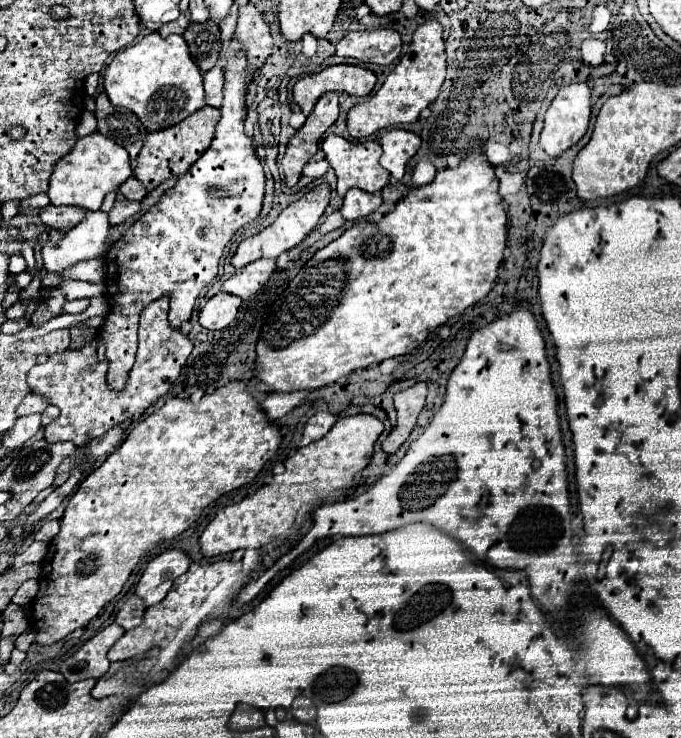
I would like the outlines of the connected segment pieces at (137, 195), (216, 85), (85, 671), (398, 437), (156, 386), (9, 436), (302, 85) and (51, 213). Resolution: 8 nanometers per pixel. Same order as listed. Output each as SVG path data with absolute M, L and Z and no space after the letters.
M129 177L121 187L119 187L119 193L129 199L129 201L141 201L147 193L147 189L135 179L135 177Z
M219 65L203 73L203 85L205 85L205 101L211 107L221 107L223 99L223 71Z
M109 625L103 631L99 631L95 637L83 643L83 647L69 657L61 665L61 673L69 683L83 681L83 679L99 679L107 673L109 669L109 659L107 651L113 647L113 643L123 635L125 631L119 625Z
M415 383L405 391L395 393L395 409L397 409L397 425L393 431L387 435L383 441L383 451L385 453L395 453L403 441L409 437L417 423L417 415L421 413L427 397L427 385L425 383Z
M161 297L151 301L141 315L139 321L139 351L137 361L129 373L123 391L109 389L107 385L107 357L105 343L101 337L85 343L79 349L67 349L59 355L51 355L47 363L35 365L27 383L33 393L45 397L51 405L61 409L59 417L45 427L45 439L49 443L71 441L77 447L89 443L93 437L105 435L109 429L123 425L127 427L135 419L139 419L143 411L147 411L161 395L165 395L171 383L179 377L181 367L185 365L189 353L193 351L193 343L179 329L173 329L167 319L169 297Z
M39 413L19 417L17 423L3 437L5 449L9 449L9 451L19 449L23 443L27 443L39 431L39 427L41 427L41 415Z
M331 65L321 73L303 77L293 87L293 99L305 115L311 113L313 105L323 93L345 91L349 95L365 97L375 87L375 73L359 65Z
M47 205L47 207L39 209L39 217L41 217L41 221L43 221L47 227L67 231L71 225L77 225L77 223L85 217L85 209Z

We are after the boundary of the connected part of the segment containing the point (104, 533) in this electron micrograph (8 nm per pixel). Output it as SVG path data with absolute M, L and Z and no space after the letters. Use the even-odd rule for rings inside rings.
M231 381L231 383L223 385L223 387L219 387L215 393L203 395L203 399L197 401L197 403L191 403L189 399L169 397L161 409L157 409L155 413L151 413L147 419L139 421L139 423L129 431L127 439L117 447L117 451L111 453L97 469L93 469L93 471L81 481L79 489L73 493L73 497L69 499L67 507L65 507L65 513L63 513L63 517L61 517L61 521L59 521L59 527L61 527L61 529L59 529L59 533L51 539L51 543L49 543L49 553L47 553L47 557L45 557L45 561L43 561L43 575L41 575L41 579L39 579L39 593L37 593L37 597L33 599L33 629L35 629L35 633L37 633L37 643L39 643L39 645L53 645L53 643L57 643L59 639L67 637L69 633L73 633L75 629L85 627L85 625L123 589L125 581L129 579L131 571L133 571L135 565L141 561L141 557L143 557L145 551L151 551L157 543L161 543L161 541L165 541L165 539L173 539L173 537L181 535L191 523L197 521L197 517L201 515L201 511L203 511L209 503L213 503L213 501L217 501L221 495L225 495L225 493L229 493L229 491L233 491L233 489L237 489L237 487L249 483L249 481L261 471L261 467L275 455L279 443L281 443L281 435L279 435L277 425L273 425L273 423L265 417L265 413L263 413L261 407L257 405L257 401L245 391L245 383L243 383L243 381Z

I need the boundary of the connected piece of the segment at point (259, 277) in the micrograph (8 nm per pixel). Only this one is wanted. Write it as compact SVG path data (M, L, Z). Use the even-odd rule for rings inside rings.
M261 259L261 261L249 263L247 267L243 267L239 273L231 275L223 283L223 291L231 293L231 295L237 295L241 299L247 299L249 295L259 291L269 281L273 271L275 271L275 261Z

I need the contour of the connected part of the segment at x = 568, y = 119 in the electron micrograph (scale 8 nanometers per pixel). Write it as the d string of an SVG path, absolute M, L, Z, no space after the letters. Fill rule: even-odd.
M569 83L561 87L545 113L543 131L541 131L541 147L551 157L559 157L563 151L567 151L587 133L589 119L591 119L591 93L587 83Z

